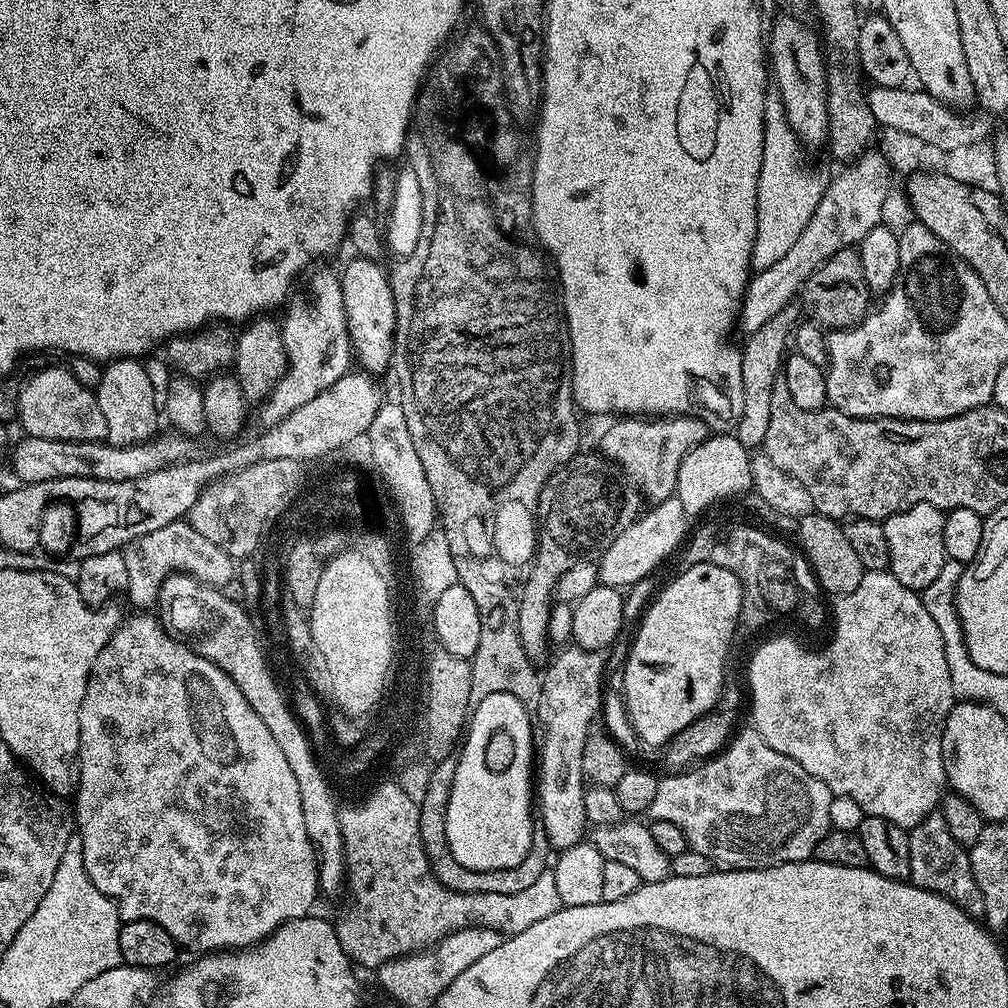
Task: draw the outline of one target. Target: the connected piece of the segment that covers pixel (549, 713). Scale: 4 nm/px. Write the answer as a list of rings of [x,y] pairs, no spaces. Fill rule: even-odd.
[[[568,646],[547,665],[540,685],[540,705],[534,709],[538,724],[544,727],[544,745],[538,748],[538,820],[546,830],[548,841],[553,850],[563,850],[581,843],[585,839],[584,828],[589,827],[584,789],[586,781],[582,770],[582,750],[586,747],[588,727],[601,715],[602,689],[604,681],[604,660],[600,652],[591,652],[585,648]]]

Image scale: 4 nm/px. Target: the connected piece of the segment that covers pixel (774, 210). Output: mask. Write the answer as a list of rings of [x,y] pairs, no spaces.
[[[772,90],[767,93],[764,102],[764,145],[762,146],[762,170],[758,174],[758,226],[754,234],[752,247],[752,268],[756,272],[766,270],[766,266],[774,266],[787,254],[792,245],[794,234],[806,230],[806,222],[810,222],[814,202],[822,198],[828,189],[829,177],[815,172],[808,164],[800,161],[802,145],[800,138],[794,134],[790,122],[786,118],[784,103],[780,101],[780,93]]]

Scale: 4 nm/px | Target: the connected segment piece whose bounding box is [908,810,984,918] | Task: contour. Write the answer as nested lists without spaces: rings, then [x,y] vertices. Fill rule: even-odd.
[[[937,810],[932,812],[918,826],[908,832],[910,842],[910,880],[917,888],[925,888],[944,896],[956,904],[966,914],[977,918],[983,917],[984,903],[982,893],[978,891],[978,882],[974,882],[974,870],[965,845],[959,844],[946,826],[946,818]]]

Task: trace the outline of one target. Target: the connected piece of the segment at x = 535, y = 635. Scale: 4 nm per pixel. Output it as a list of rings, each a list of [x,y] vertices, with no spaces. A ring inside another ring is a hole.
[[[581,451],[544,483],[536,507],[536,558],[518,602],[522,650],[533,662],[547,661],[556,584],[575,563],[601,554],[641,515],[642,495],[629,474],[599,451]]]

